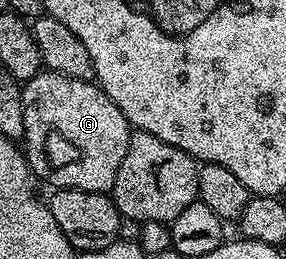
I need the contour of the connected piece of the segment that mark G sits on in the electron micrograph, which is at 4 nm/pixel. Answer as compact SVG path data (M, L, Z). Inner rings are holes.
M41 71L22 86L23 136L21 148L36 178L44 177L55 189L80 189L90 193L107 193L117 179L117 167L129 151L133 127L121 115L121 107L105 95L95 81L69 79L60 73Z

